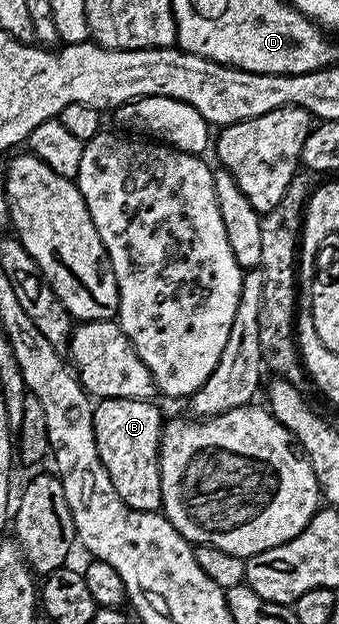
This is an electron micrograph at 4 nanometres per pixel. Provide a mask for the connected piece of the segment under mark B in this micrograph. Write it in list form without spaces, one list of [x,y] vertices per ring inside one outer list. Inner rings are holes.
[[[104,398],[94,406],[94,431],[96,448],[102,461],[102,467],[108,472],[116,492],[131,510],[157,511],[162,504],[162,473],[160,472],[160,447],[164,417],[150,400],[128,400],[127,398]]]

